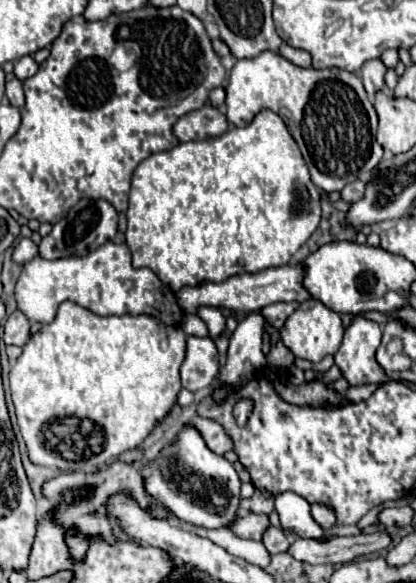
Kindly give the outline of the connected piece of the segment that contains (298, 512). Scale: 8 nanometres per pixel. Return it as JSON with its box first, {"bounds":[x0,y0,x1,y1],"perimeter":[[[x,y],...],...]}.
{"bounds":[275,492,323,538],"perimeter":[[[283,492],[275,496],[275,510],[281,520],[281,528],[291,528],[303,538],[321,538],[323,528],[313,520],[309,502],[295,492]]]}

